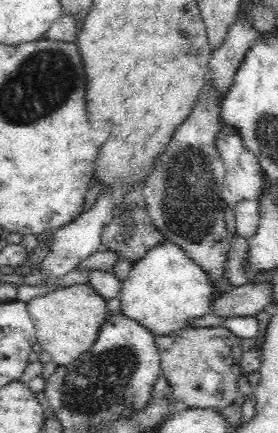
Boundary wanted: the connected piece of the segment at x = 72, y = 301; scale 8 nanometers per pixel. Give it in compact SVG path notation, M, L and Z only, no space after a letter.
M89 284L65 287L27 302L37 342L42 352L50 355L52 363L57 367L65 367L92 348L100 335L101 322L107 317L106 303L107 300Z

